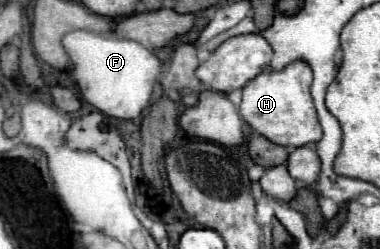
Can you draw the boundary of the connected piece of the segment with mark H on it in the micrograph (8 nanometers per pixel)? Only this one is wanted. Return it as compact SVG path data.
M294 60L278 72L262 72L244 86L240 116L270 142L280 146L306 146L322 138L322 128L316 118L314 102L310 96L312 70L306 62Z

